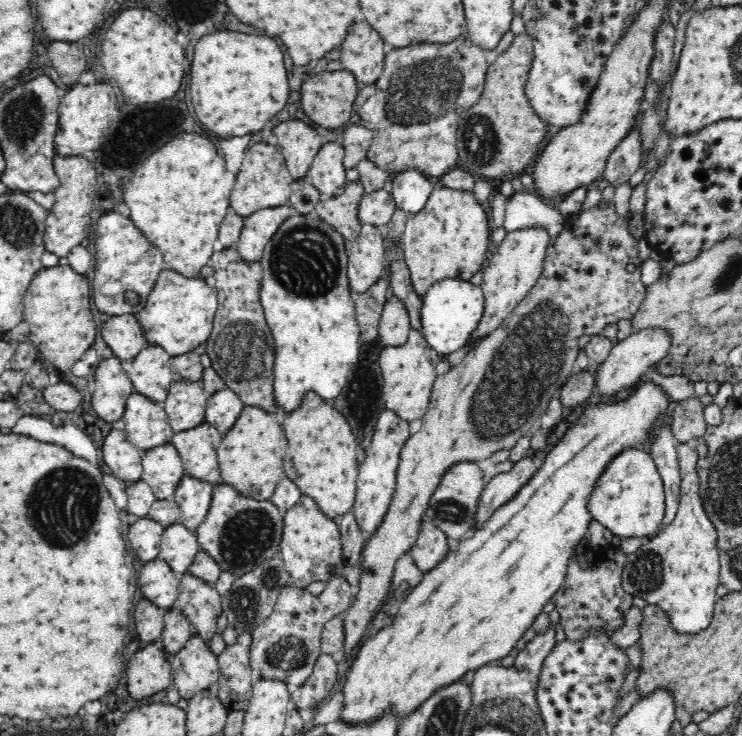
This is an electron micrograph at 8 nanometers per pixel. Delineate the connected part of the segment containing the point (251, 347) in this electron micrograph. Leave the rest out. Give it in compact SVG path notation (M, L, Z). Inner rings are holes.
M234 248L214 252L209 264L214 273L206 281L218 292L219 302L214 330L206 342L206 354L211 359L211 367L245 405L275 413L278 410L273 395L276 345L265 321L259 298L263 278L262 265L259 260L245 261Z

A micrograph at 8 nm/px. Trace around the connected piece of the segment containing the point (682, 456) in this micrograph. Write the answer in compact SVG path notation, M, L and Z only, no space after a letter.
M677 442L677 457L681 478L679 507L673 522L663 529L660 535L642 540L642 547L627 556L626 565L621 575L621 586L638 603L656 605L668 613L672 627L680 633L696 634L707 629L713 620L715 607L721 602L716 590L720 580L720 557L717 546L717 531L704 511L700 497L700 477L698 477L698 453L687 443Z

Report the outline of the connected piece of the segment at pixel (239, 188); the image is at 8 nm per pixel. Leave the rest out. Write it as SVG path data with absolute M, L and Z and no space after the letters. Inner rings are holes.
M258 142L258 144L250 146L244 156L244 164L240 168L236 186L232 190L230 204L236 210L236 214L240 214L240 216L248 216L257 210L288 204L292 194L292 182L294 182L294 178L287 169L285 158L280 150L272 144Z

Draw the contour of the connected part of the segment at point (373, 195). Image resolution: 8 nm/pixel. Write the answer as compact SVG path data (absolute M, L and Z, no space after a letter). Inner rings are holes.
M380 189L370 192L370 194L365 194L360 199L357 209L361 224L381 227L390 222L397 208L391 193Z

